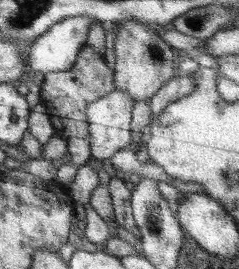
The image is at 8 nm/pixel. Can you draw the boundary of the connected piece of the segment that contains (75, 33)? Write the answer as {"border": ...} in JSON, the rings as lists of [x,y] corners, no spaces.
{"border":[[[68,16],[52,25],[42,36],[33,41],[27,56],[28,74],[36,72],[60,72],[70,70],[78,58],[80,49],[86,45],[91,24],[99,22],[93,16]]]}

